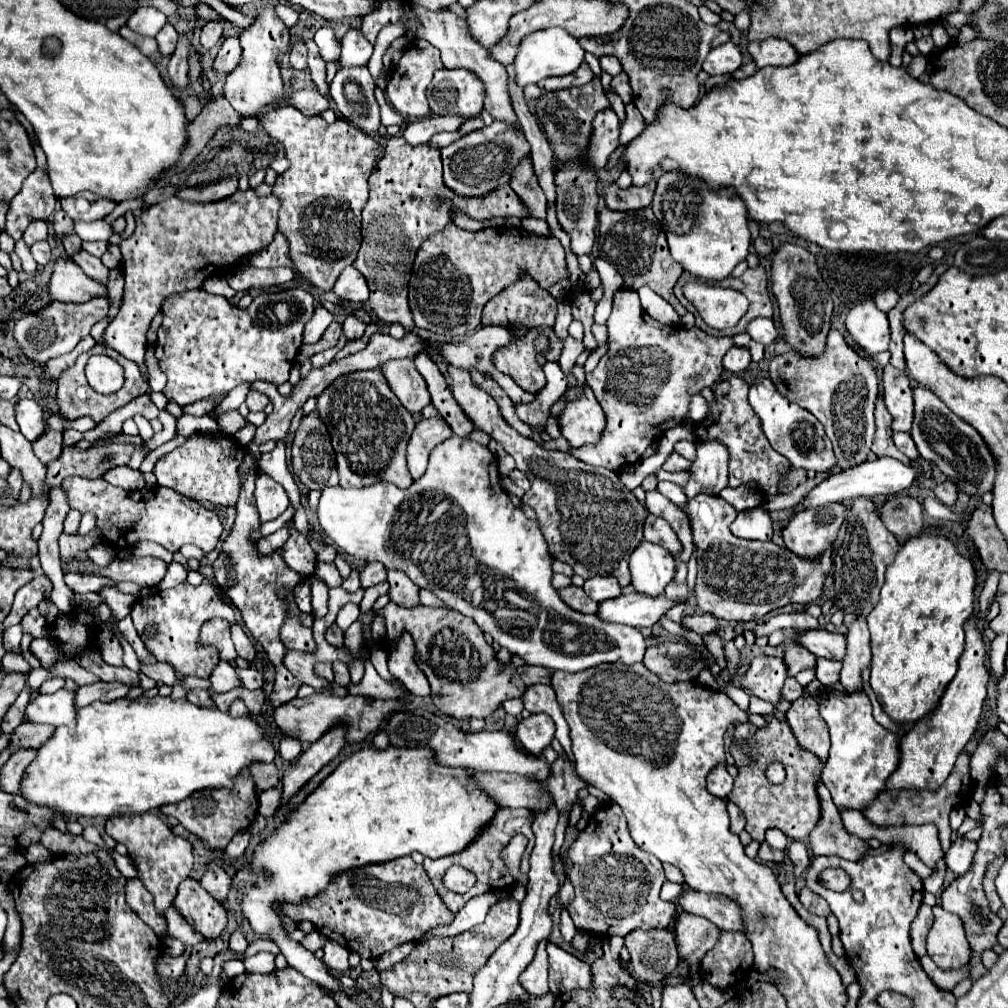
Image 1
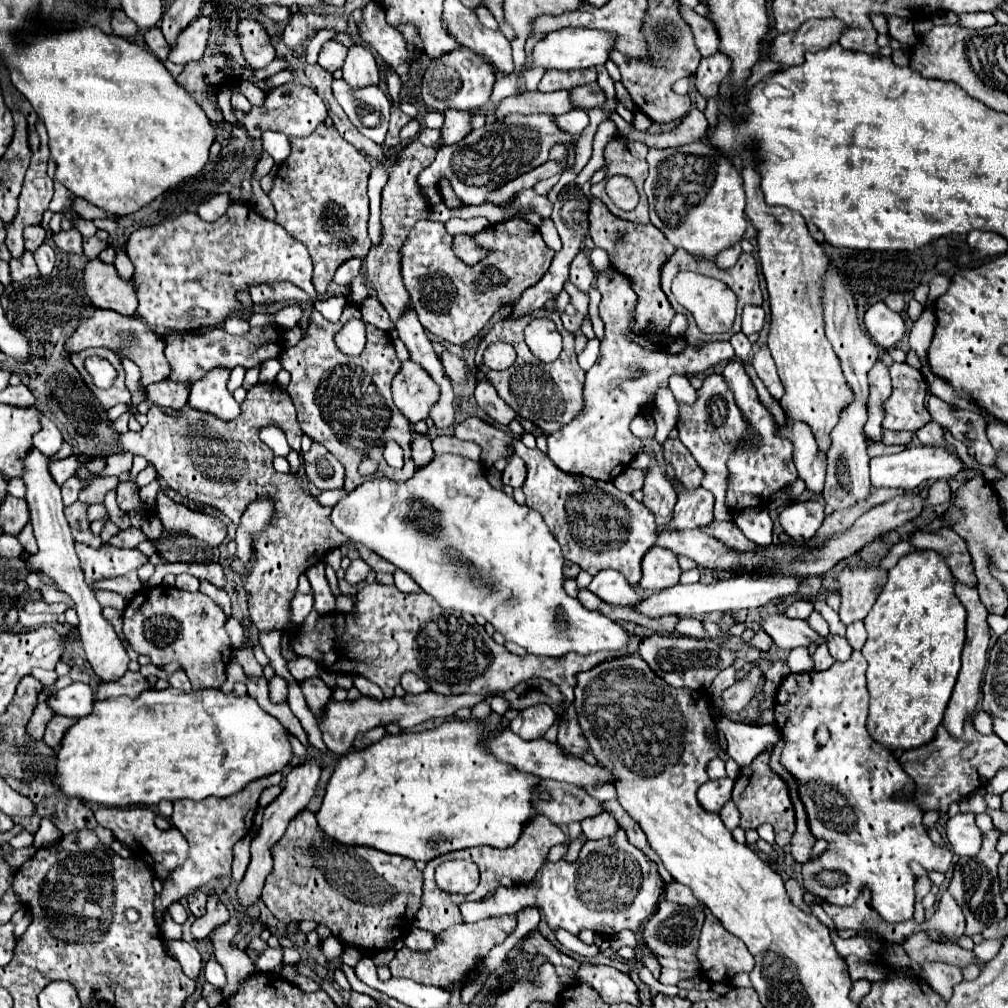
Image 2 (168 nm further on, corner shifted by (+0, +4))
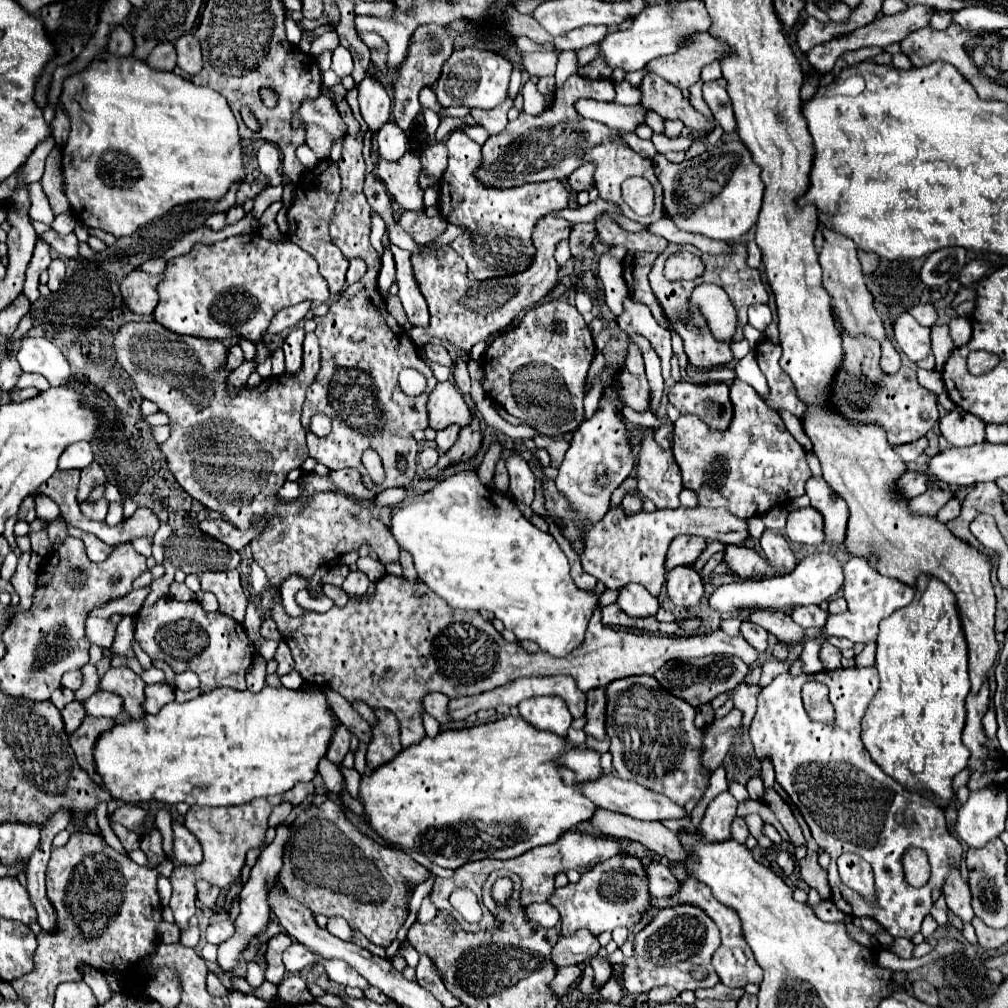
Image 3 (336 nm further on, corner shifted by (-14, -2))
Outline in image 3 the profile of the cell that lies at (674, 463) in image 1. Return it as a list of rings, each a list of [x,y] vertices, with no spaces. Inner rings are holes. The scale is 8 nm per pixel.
[[[739,379],[733,381],[731,403],[735,407],[735,421],[731,425],[731,429],[723,435],[709,433],[707,425],[695,415],[681,415],[675,421],[673,455],[675,455],[675,461],[679,463],[679,469],[683,475],[683,485],[693,489],[699,495],[699,505],[723,507],[737,517],[751,519],[757,515],[765,515],[775,505],[789,503],[789,499],[793,499],[793,497],[801,497],[805,493],[805,481],[811,477],[811,471],[805,461],[805,449],[787,431],[779,413],[769,409],[763,403],[761,395],[749,383],[739,381]]]

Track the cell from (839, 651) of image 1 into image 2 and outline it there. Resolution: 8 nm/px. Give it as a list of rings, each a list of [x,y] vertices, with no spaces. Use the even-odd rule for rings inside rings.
[[[771,613],[763,617],[761,629],[775,641],[781,649],[795,649],[795,647],[809,647],[813,645],[819,635],[801,619],[789,619],[779,613]]]

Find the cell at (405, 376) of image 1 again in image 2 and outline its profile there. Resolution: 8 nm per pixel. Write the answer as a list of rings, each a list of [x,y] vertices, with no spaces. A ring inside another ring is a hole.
[[[405,361],[397,377],[393,379],[393,401],[397,409],[411,421],[417,423],[429,415],[429,409],[439,397],[437,383],[413,361]]]

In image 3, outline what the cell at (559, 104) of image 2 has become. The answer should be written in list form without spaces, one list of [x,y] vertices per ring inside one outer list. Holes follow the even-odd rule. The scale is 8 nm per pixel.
[[[579,99],[575,111],[585,119],[595,119],[605,123],[609,129],[633,131],[639,123],[645,121],[645,107],[641,105],[617,105],[595,99]]]

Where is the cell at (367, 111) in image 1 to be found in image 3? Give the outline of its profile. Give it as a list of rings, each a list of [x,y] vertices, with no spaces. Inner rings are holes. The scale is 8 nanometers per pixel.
[[[393,121],[383,123],[383,127],[375,133],[375,143],[379,147],[379,153],[389,161],[397,161],[399,157],[403,157],[409,151],[407,135]]]

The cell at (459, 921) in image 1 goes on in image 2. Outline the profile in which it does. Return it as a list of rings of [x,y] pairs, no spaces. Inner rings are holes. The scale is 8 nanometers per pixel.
[[[619,829],[613,837],[587,841],[577,863],[545,863],[541,875],[537,875],[533,883],[497,889],[493,897],[483,903],[463,901],[459,903],[459,911],[467,923],[473,923],[485,917],[511,915],[525,907],[537,907],[551,931],[565,929],[577,935],[581,929],[591,929],[599,935],[617,935],[623,929],[639,931],[641,925],[653,917],[661,897],[661,883],[657,865],[635,849],[627,841],[625,831]],[[607,845],[613,849],[603,849]]]

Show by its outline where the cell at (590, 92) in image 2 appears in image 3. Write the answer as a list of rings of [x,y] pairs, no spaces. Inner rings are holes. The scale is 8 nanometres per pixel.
[[[623,80],[615,85],[614,103],[620,105],[637,105],[641,102],[641,91]]]

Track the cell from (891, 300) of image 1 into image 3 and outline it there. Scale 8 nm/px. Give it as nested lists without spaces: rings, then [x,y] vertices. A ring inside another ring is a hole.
[[[915,305],[909,309],[909,313],[925,327],[933,327],[935,325],[935,319],[937,319],[937,313],[933,309],[933,305]]]

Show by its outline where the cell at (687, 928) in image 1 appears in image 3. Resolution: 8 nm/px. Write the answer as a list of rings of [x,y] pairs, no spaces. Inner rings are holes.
[[[683,903],[683,905],[661,909],[651,919],[651,923],[637,933],[633,959],[623,961],[623,971],[621,971],[623,989],[629,995],[639,995],[639,993],[647,993],[657,985],[671,985],[679,993],[687,989],[695,991],[699,987],[713,987],[719,983],[719,977],[711,967],[711,957],[719,947],[719,943],[721,943],[719,927],[697,905]],[[693,967],[705,967],[709,975],[701,981],[693,979],[691,977]]]

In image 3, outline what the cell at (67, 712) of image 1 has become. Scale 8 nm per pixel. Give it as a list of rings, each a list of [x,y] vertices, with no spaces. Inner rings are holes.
[[[97,691],[83,701],[83,709],[89,717],[117,717],[123,709],[123,699],[111,691]]]

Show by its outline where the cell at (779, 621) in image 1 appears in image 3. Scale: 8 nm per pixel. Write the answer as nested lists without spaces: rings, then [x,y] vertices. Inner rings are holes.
[[[809,605],[809,607],[797,607],[791,611],[791,617],[795,619],[795,623],[799,623],[801,627],[809,629],[809,627],[823,627],[823,623],[827,621],[827,611],[819,609],[817,605]]]

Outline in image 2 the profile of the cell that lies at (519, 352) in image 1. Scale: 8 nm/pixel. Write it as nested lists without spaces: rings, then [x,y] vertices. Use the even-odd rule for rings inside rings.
[[[543,307],[543,309],[537,309],[537,311],[531,311],[531,313],[523,315],[521,319],[499,319],[481,337],[481,341],[477,345],[475,363],[485,373],[487,381],[497,389],[497,395],[519,417],[533,421],[543,433],[553,433],[553,431],[561,429],[563,425],[567,425],[569,421],[573,421],[579,415],[579,411],[583,409],[583,381],[585,381],[585,371],[577,365],[577,355],[575,355],[575,347],[573,347],[573,333],[565,331],[565,327],[561,325],[561,319],[559,319],[559,313],[557,311],[547,313],[547,309]],[[539,315],[549,315],[557,323],[557,329],[559,329],[559,333],[563,337],[563,351],[561,351],[561,355],[553,363],[543,363],[543,361],[535,359],[535,355],[529,351],[529,347],[523,341],[523,329],[525,329],[525,325],[531,321],[531,317],[539,317]],[[497,341],[509,343],[517,351],[515,363],[509,369],[505,369],[505,371],[491,371],[481,361],[483,349],[489,347],[491,343],[497,343]]]

